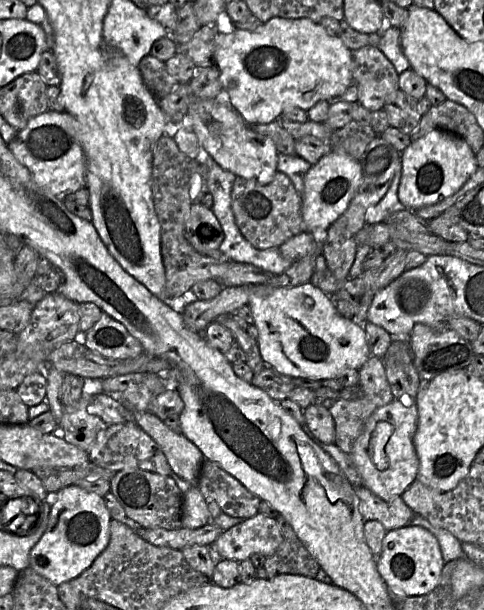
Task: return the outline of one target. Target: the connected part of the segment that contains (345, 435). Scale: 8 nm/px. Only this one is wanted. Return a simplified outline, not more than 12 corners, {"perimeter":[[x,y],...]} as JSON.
{"perimeter":[[383,359],[359,369],[358,399],[329,408],[334,444],[350,454],[369,416],[394,400]]}

